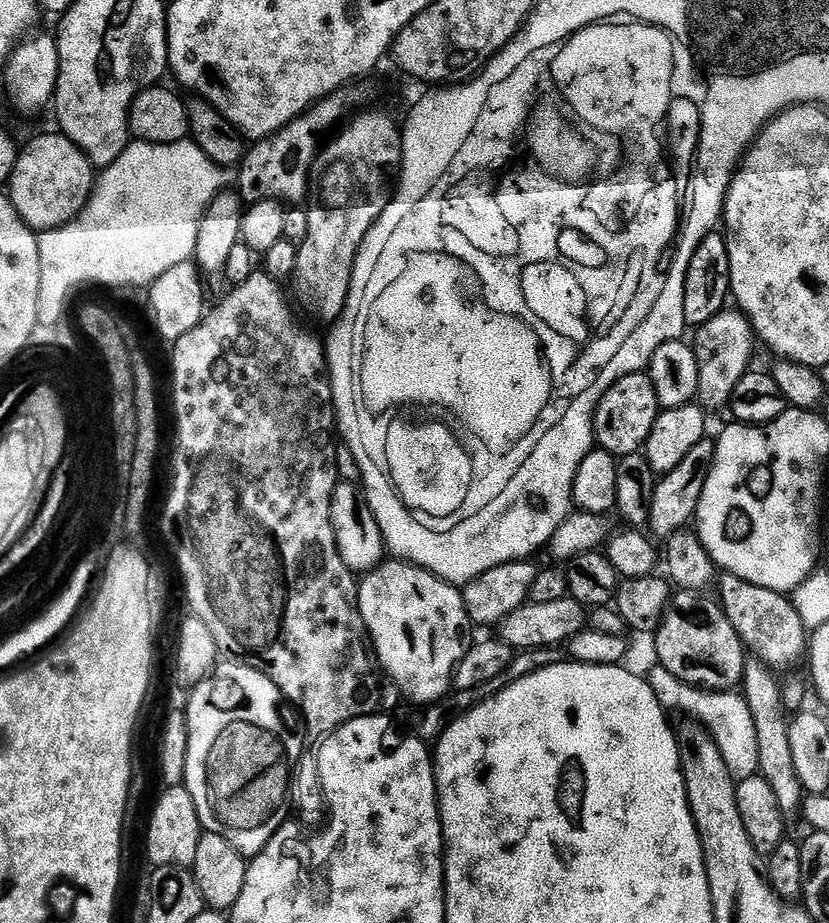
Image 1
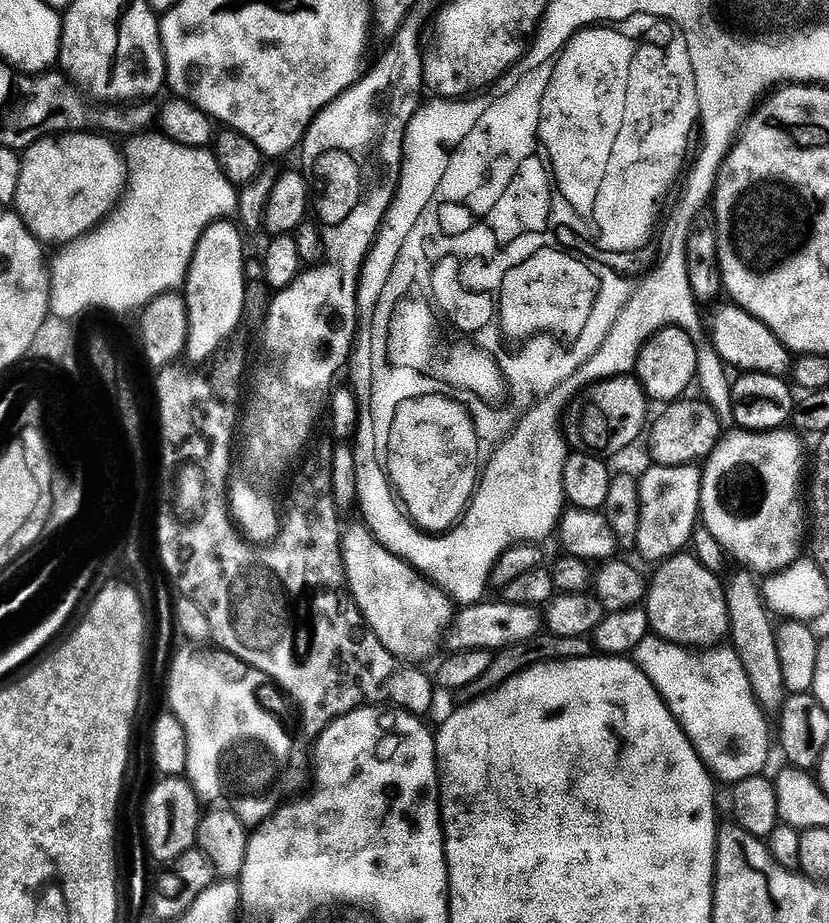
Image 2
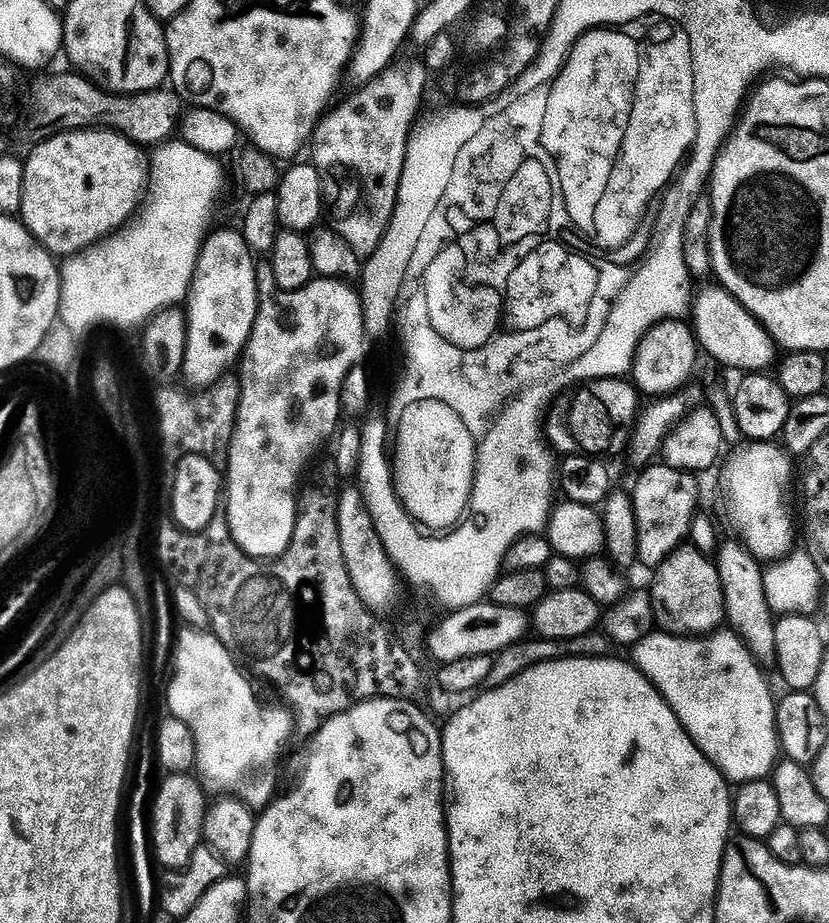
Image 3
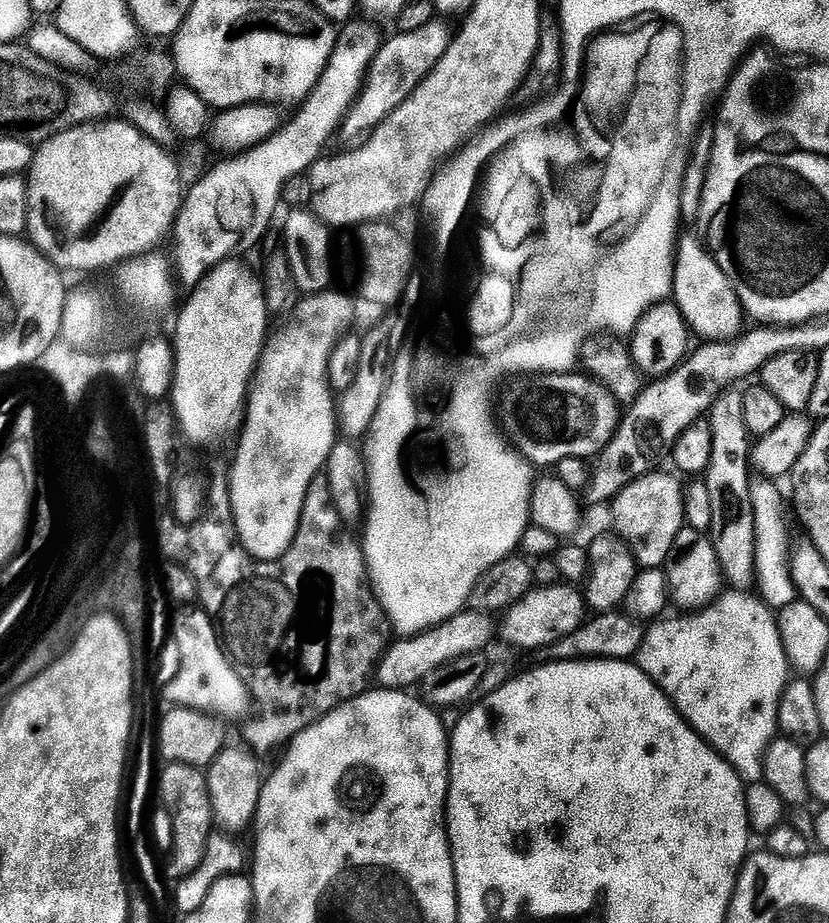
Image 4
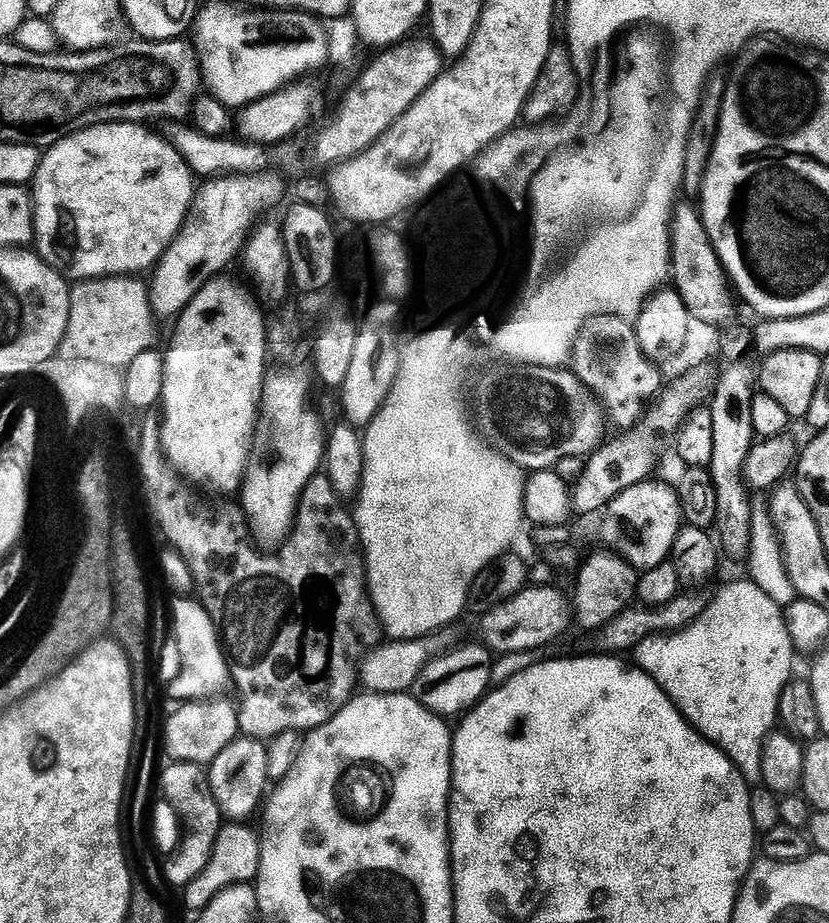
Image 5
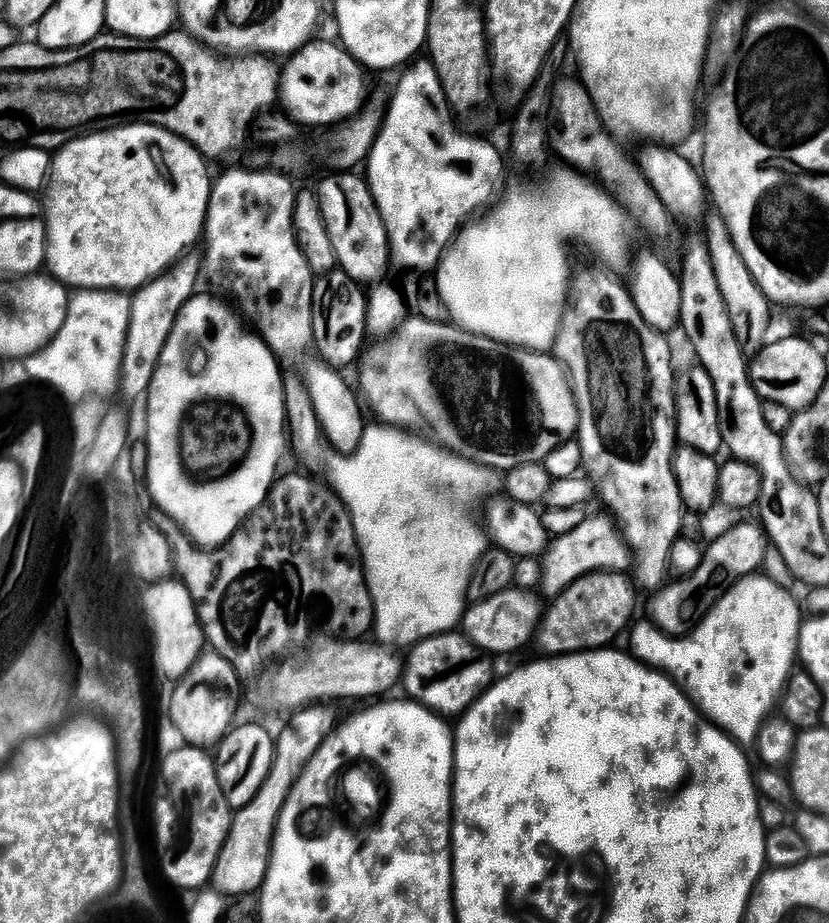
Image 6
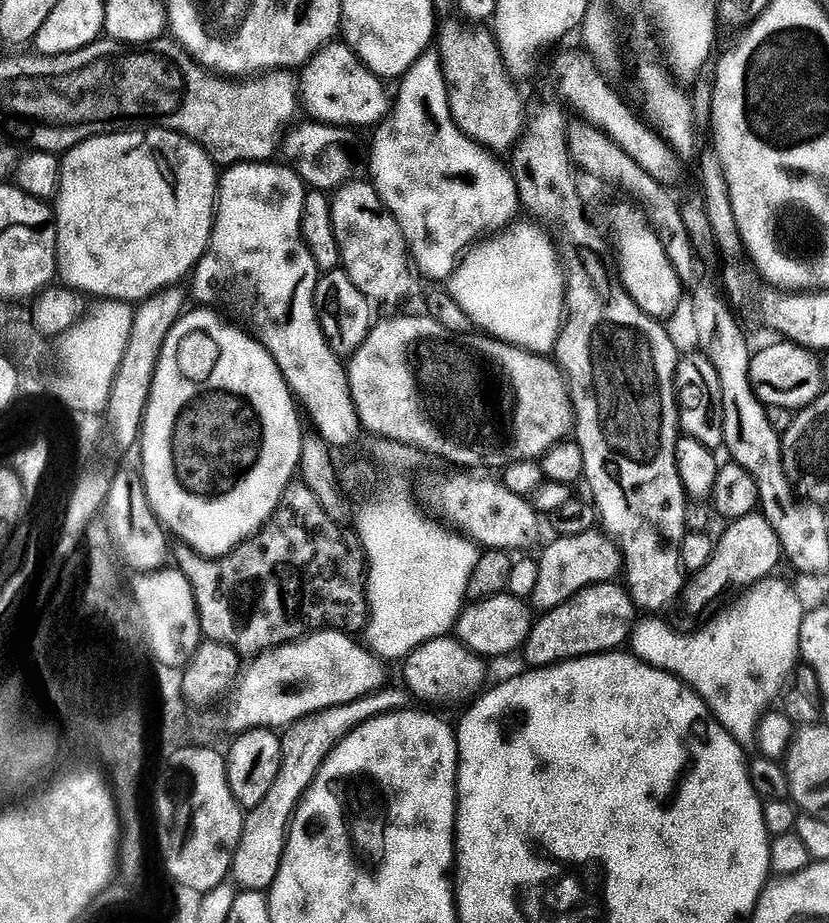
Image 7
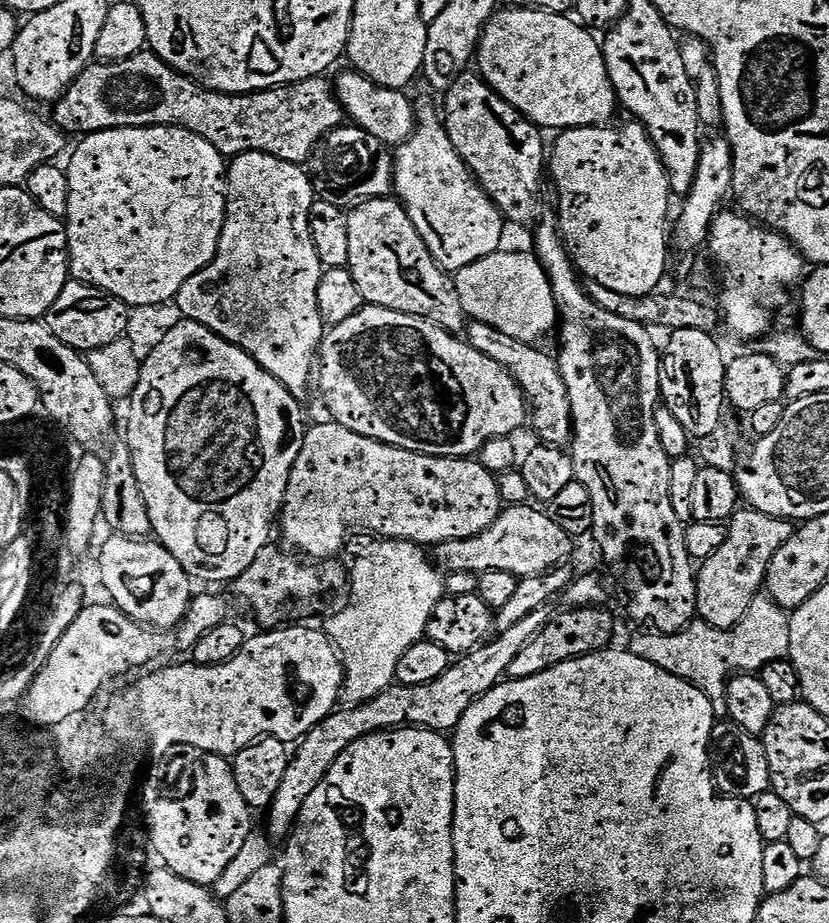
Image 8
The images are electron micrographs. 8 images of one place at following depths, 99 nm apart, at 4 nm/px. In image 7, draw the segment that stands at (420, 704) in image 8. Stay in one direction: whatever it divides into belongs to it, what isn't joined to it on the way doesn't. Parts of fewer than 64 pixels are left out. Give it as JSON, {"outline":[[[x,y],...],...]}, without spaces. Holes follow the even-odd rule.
{"outline":[[[403,687],[375,688],[372,692],[354,698],[354,702],[330,706],[283,729],[280,736],[282,766],[278,770],[278,778],[274,778],[274,786],[270,786],[266,798],[262,798],[262,802],[258,802],[258,806],[251,808],[245,815],[242,838],[234,854],[230,876],[241,889],[251,892],[271,889],[272,883],[278,878],[278,870],[282,866],[282,858],[288,845],[292,815],[328,755],[358,726],[391,712],[405,711],[409,707],[408,700],[410,701],[409,693]]]}

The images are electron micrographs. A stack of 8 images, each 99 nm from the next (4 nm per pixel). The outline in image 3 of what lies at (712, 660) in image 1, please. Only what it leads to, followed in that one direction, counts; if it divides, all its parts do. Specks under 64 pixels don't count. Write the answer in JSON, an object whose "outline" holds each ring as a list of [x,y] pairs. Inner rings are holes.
{"outline":[[[690,542],[685,543],[662,561],[653,576],[656,577],[650,589],[652,610],[655,623],[663,631],[700,636],[714,632],[725,623],[722,578],[709,553],[698,551]]]}

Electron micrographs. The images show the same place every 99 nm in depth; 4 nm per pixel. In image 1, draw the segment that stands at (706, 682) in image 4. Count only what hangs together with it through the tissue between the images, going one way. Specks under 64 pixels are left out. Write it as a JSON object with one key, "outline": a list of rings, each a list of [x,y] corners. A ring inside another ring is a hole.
{"outline":[[[659,666],[647,673],[648,685],[660,699],[665,709],[677,708],[688,716],[693,716],[695,723],[703,727],[711,736],[722,754],[722,762],[730,770],[733,780],[739,782],[757,775],[760,770],[758,758],[758,730],[754,730],[754,718],[750,714],[750,706],[744,701],[743,695],[736,690],[713,692],[706,688],[695,688],[693,684],[682,682],[670,674],[670,670]]]}

